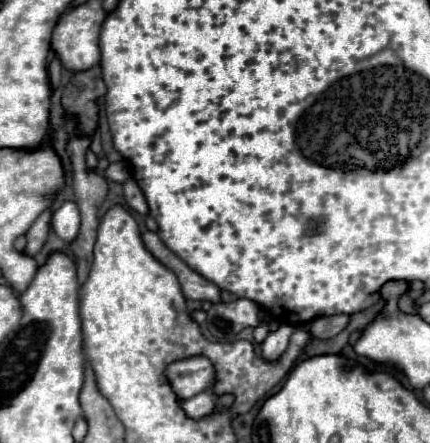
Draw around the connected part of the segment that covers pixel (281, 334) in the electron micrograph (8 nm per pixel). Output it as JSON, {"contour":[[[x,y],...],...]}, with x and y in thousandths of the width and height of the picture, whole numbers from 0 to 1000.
{"contour":[[[653,734],[644,747],[626,752],[607,779],[607,806],[616,815],[644,815],[663,797],[677,752],[681,752],[677,734]]]}

